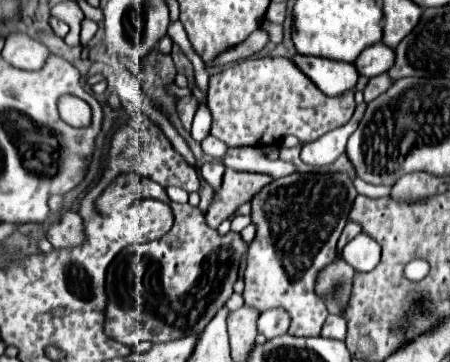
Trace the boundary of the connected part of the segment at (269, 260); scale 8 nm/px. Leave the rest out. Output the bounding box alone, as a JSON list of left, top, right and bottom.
[244,172,356,336]

